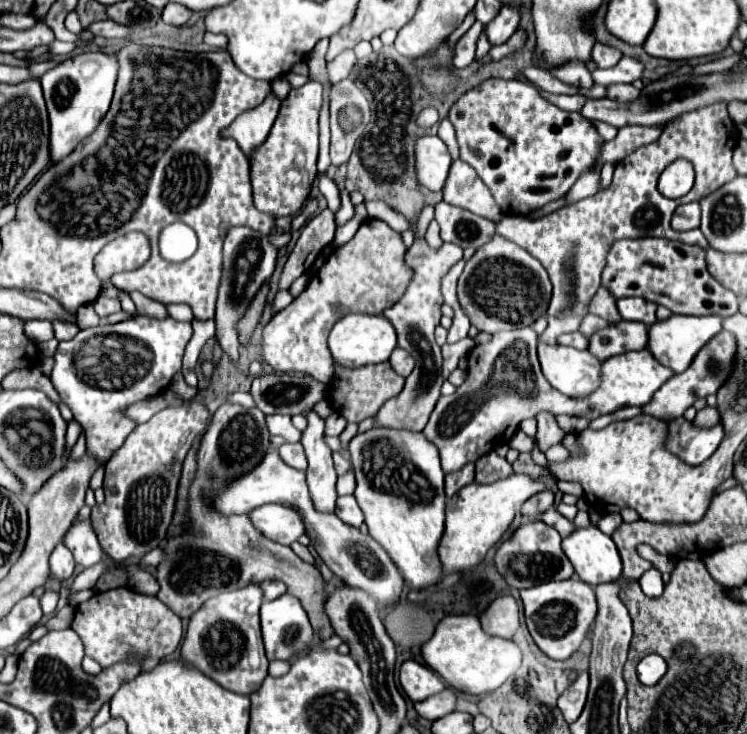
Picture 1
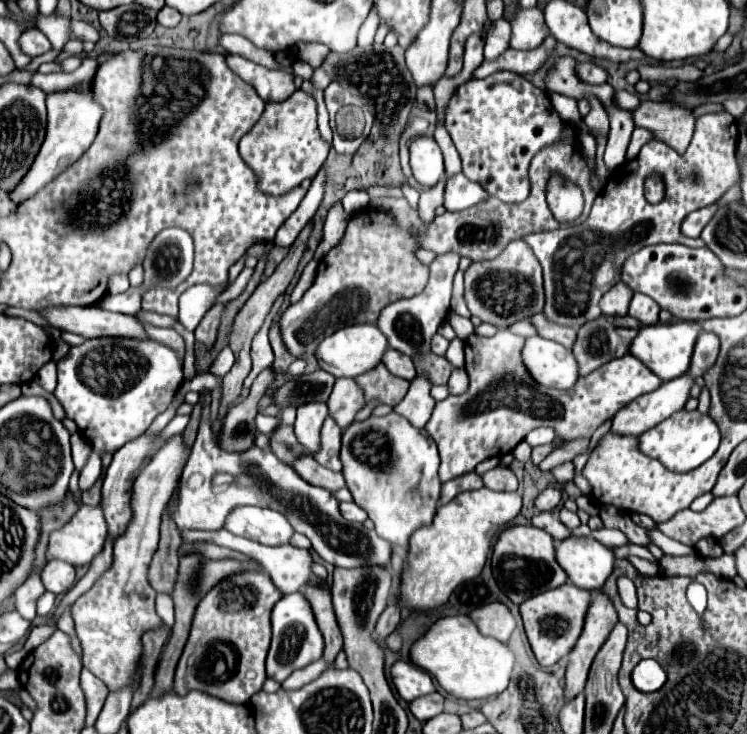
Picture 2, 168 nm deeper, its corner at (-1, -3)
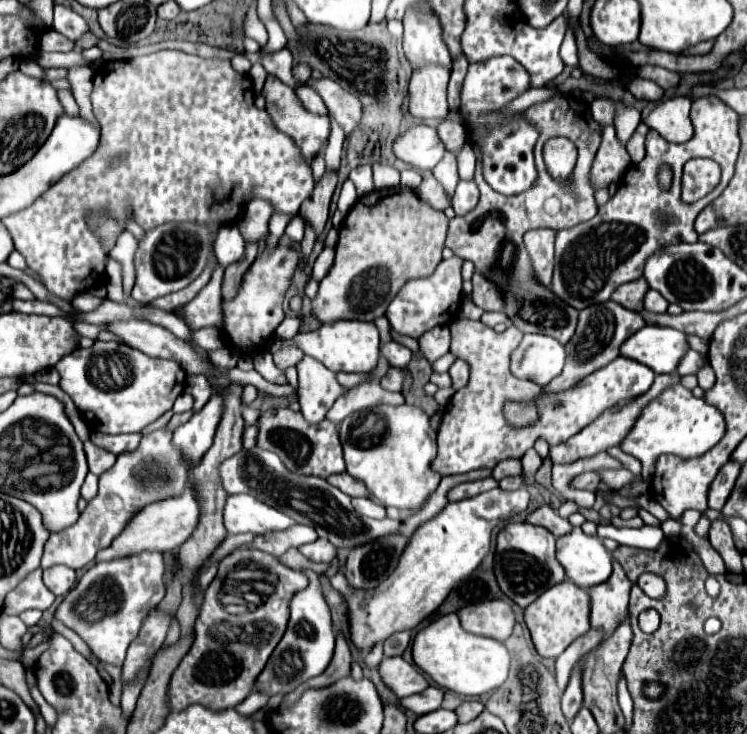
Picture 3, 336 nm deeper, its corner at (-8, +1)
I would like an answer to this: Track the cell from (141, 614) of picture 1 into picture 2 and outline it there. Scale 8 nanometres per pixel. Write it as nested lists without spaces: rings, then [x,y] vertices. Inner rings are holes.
[[[183,434],[171,436],[155,454],[149,466],[137,476],[133,484],[133,518],[121,538],[115,540],[113,564],[107,568],[71,608],[77,636],[83,646],[83,666],[101,678],[109,690],[123,688],[135,674],[141,656],[141,636],[145,630],[161,626],[155,612],[155,590],[147,580],[147,568],[159,544],[159,524],[167,502],[173,496],[179,474],[189,460]]]

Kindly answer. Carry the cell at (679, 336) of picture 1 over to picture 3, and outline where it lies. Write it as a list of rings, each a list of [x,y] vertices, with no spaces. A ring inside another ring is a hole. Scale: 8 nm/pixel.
[[[644,326],[624,342],[620,354],[646,364],[656,374],[672,374],[688,350],[690,344],[684,332],[662,326]]]

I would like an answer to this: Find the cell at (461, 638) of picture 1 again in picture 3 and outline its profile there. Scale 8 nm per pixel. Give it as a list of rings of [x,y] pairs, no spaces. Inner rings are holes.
[[[456,614],[440,616],[430,626],[420,630],[412,644],[412,656],[416,666],[432,676],[438,686],[462,696],[480,696],[500,688],[510,670],[510,654],[506,646],[498,640],[466,632]]]

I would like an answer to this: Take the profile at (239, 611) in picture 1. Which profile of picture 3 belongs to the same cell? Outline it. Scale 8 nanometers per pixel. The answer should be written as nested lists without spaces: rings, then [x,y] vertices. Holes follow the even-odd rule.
[[[236,550],[226,556],[220,562],[216,578],[204,592],[204,602],[196,618],[196,640],[172,674],[172,682],[168,688],[168,702],[172,710],[184,710],[188,704],[202,704],[212,710],[226,710],[236,708],[248,694],[252,694],[260,672],[264,670],[272,650],[286,630],[288,602],[306,586],[306,574],[282,566],[272,554],[260,550]]]

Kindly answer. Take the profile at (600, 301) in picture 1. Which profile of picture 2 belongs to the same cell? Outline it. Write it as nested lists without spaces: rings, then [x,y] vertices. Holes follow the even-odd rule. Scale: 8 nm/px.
[[[619,282],[601,298],[601,310],[605,316],[625,316],[631,298],[633,298],[633,290],[629,290],[627,284]]]

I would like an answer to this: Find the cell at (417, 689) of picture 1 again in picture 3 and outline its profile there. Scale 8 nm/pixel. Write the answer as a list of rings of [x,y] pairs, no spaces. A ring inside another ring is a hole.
[[[402,656],[382,658],[380,674],[382,674],[382,680],[386,682],[386,686],[390,686],[390,690],[398,698],[412,696],[412,694],[418,694],[428,688],[428,680],[422,676],[422,672],[416,666],[408,664]]]

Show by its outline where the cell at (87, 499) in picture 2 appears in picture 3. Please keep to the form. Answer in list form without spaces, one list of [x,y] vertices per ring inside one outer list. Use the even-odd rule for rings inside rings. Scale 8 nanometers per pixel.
[[[188,376],[186,392],[194,396],[194,412],[198,412],[210,400],[210,384],[204,376]]]

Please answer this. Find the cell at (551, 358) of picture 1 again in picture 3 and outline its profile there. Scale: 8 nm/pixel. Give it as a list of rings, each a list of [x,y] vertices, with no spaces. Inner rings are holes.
[[[524,334],[524,340],[512,354],[510,370],[518,378],[546,386],[560,374],[566,362],[566,350],[556,338],[544,334]]]

